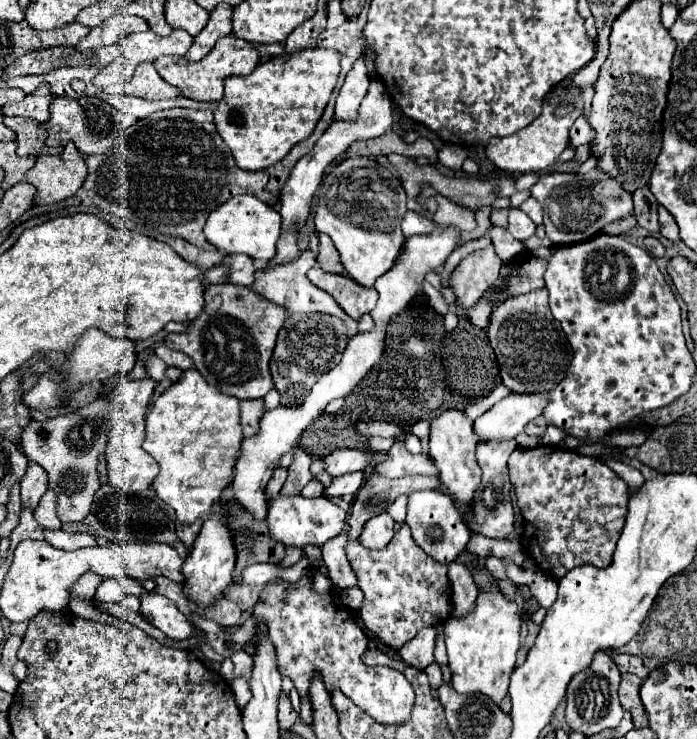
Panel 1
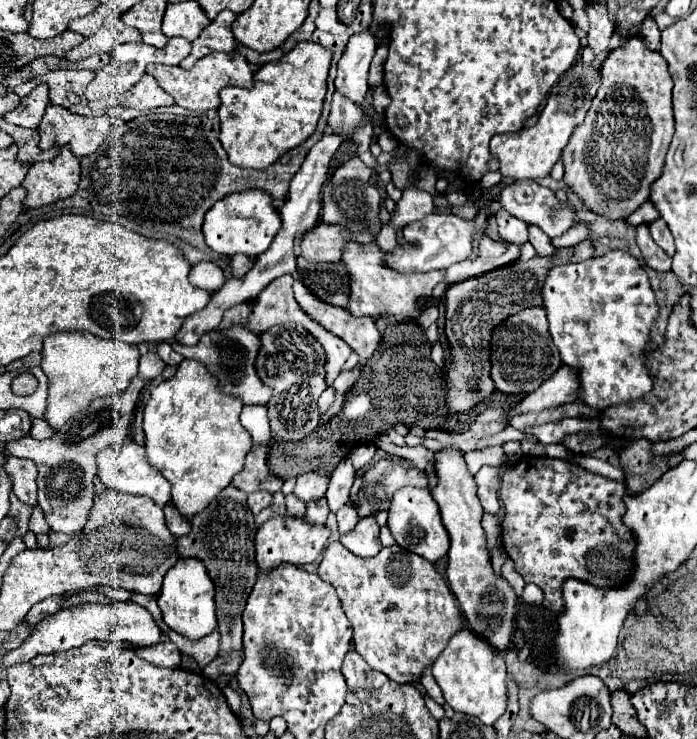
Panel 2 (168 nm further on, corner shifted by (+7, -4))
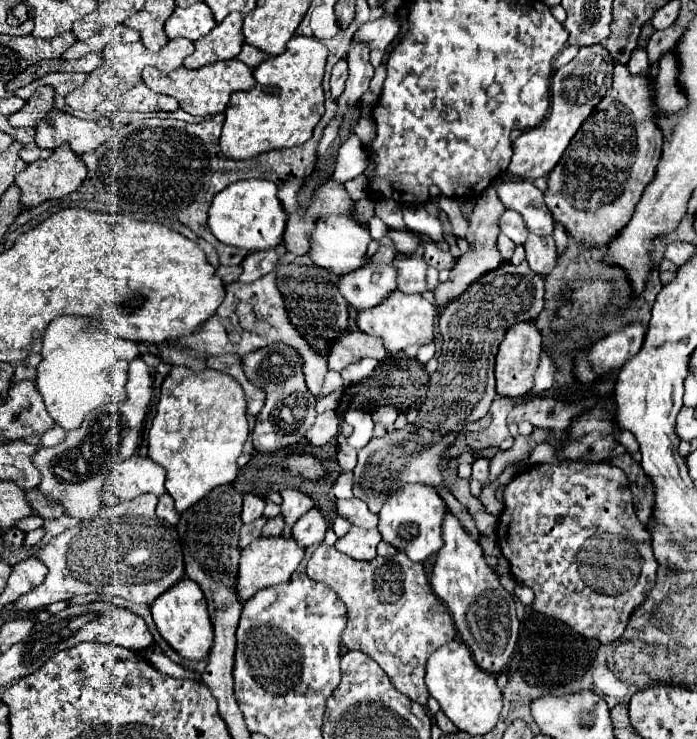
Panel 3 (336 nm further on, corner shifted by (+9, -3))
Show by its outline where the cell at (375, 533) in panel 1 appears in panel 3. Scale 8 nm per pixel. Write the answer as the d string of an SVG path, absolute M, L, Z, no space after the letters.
M351 527L349 533L345 533L343 537L337 539L335 547L353 559L371 561L375 557L375 549L379 543L381 543L381 535L377 529Z

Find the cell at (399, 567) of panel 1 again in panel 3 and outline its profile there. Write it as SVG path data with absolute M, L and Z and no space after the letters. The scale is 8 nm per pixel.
M321 543L313 551L313 555L307 563L307 575L315 581L327 583L339 595L339 599L347 605L349 621L343 631L341 643L347 649L359 649L365 655L369 655L373 661L377 661L377 665L387 673L391 683L403 695L425 705L427 697L429 697L429 691L425 685L425 663L437 647L453 641L457 637L457 631L455 631L455 625L453 625L453 619L451 619L447 607L433 593L423 565L411 561L401 551L393 557L375 557L371 561L355 561L349 555L343 555L341 551L337 551L333 545Z

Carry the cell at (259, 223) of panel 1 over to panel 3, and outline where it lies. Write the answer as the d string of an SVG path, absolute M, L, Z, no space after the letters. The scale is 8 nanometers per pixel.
M249 179L233 183L231 187L215 195L209 207L207 225L223 245L231 245L245 251L265 251L281 243L285 221L285 209L277 199L275 183L267 179Z

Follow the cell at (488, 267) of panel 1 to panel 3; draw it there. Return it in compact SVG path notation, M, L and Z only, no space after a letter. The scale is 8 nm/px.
M501 235L497 239L497 247L499 247L499 253L503 257L503 261L509 261L511 255L513 255L513 249L515 249L515 243L511 243L511 239L507 239L505 235Z

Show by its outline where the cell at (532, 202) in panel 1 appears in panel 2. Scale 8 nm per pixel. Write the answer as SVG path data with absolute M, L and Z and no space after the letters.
M529 226L529 242L533 244L537 256L553 256L555 254L555 246L551 244L551 238L533 226Z

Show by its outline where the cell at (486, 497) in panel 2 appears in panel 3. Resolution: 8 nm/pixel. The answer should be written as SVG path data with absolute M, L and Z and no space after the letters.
M483 457L475 459L475 463L473 463L473 475L471 477L477 479L483 487L487 487L489 485L489 459L483 459Z

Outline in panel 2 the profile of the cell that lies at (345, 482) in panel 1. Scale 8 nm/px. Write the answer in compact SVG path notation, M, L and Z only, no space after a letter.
M321 498L321 500L317 500L317 502L313 502L313 504L307 504L307 512L305 512L305 522L309 522L309 524L325 524L325 520L327 520L327 514L329 514L329 506L327 506L327 500L325 498Z

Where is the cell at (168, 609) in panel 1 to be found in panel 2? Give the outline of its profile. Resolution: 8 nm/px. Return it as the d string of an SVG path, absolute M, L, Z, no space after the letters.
M85 602L85 604L71 606L67 610L57 612L49 620L43 620L19 648L7 652L1 658L1 666L11 668L15 664L33 660L39 654L71 650L71 648L83 646L87 640L111 640L117 644L129 644L131 648L141 648L141 646L151 646L151 644L161 642L163 632L157 628L151 614L133 602L115 602L115 604Z

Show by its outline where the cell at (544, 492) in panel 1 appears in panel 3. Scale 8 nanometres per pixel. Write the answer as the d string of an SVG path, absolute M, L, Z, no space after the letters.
M607 461L527 465L505 485L503 499L505 511L499 517L497 541L503 557L511 565L515 581L535 591L533 609L567 623L579 635L597 639L599 643L619 639L629 615L651 591L659 567L651 551L651 531L647 531L635 515L627 475Z

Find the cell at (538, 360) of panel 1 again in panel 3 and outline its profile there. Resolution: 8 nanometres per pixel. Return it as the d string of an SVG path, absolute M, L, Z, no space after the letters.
M533 321L515 323L507 329L505 339L499 345L499 353L495 359L495 379L497 379L497 393L501 397L519 397L533 389L533 377L539 367L539 357L543 351L543 337Z

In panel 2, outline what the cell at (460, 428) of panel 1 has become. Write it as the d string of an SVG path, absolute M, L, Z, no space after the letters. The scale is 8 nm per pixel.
M449 446L447 450L437 452L437 478L439 486L431 490L431 494L441 508L441 522L451 538L447 552L447 584L457 598L467 628L475 636L487 640L497 652L507 652L517 614L517 594L513 592L513 586L503 576L497 576L491 568L487 540L481 528L483 506L477 500L475 482L465 466L465 458L457 448Z

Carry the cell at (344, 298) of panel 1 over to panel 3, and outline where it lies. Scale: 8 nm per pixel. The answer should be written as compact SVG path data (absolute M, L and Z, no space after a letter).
M343 331L335 343L327 343L327 357L329 357L329 369L341 371L345 365L349 365L355 359L361 357L373 357L378 362L388 359L387 351L383 351L383 341L375 339L373 335L367 335L363 331Z

